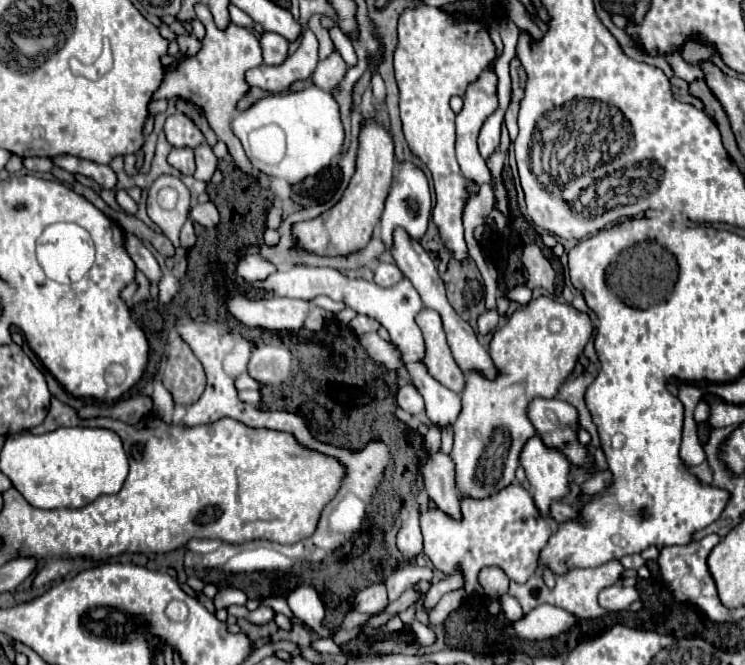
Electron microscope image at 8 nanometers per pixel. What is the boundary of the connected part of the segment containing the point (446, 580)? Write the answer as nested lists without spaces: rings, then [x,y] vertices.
[[[457,567],[451,575],[445,575],[439,583],[435,583],[429,593],[425,595],[425,607],[427,609],[433,609],[437,605],[437,601],[441,599],[441,595],[449,593],[449,591],[457,591],[457,589],[463,589],[465,587],[465,579],[463,579],[463,571],[461,567]]]

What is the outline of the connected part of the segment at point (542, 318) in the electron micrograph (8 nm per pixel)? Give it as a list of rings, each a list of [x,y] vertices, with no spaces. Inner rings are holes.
[[[547,296],[539,297],[531,301],[527,307],[515,311],[507,319],[507,325],[493,333],[489,353],[497,363],[499,377],[495,381],[487,381],[487,379],[477,379],[477,375],[466,375],[465,387],[461,391],[463,411],[457,423],[453,425],[451,459],[455,463],[455,487],[459,499],[463,497],[487,499],[515,481],[521,447],[527,443],[529,437],[535,435],[529,417],[525,415],[529,399],[535,399],[535,395],[555,395],[559,391],[559,385],[573,371],[591,333],[593,333],[593,321],[589,319],[587,313],[577,311],[573,305],[549,299]],[[555,319],[561,323],[561,329],[557,333],[549,329],[549,323]]]

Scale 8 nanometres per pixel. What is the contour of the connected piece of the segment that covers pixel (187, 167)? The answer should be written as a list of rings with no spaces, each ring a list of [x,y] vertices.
[[[171,149],[169,153],[169,163],[179,169],[183,175],[193,175],[195,173],[195,157],[193,157],[193,149]]]

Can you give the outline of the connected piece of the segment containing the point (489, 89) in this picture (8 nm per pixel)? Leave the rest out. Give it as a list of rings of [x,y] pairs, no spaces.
[[[483,71],[479,75],[479,79],[473,81],[467,87],[465,107],[457,115],[457,143],[455,143],[455,149],[457,149],[457,161],[459,161],[459,167],[461,167],[461,173],[463,173],[463,177],[467,181],[473,181],[473,183],[487,183],[487,181],[491,181],[491,171],[489,171],[489,167],[485,165],[485,161],[481,159],[481,155],[477,151],[477,135],[479,135],[479,129],[481,129],[483,121],[495,109],[497,109],[497,75],[493,71]]]

